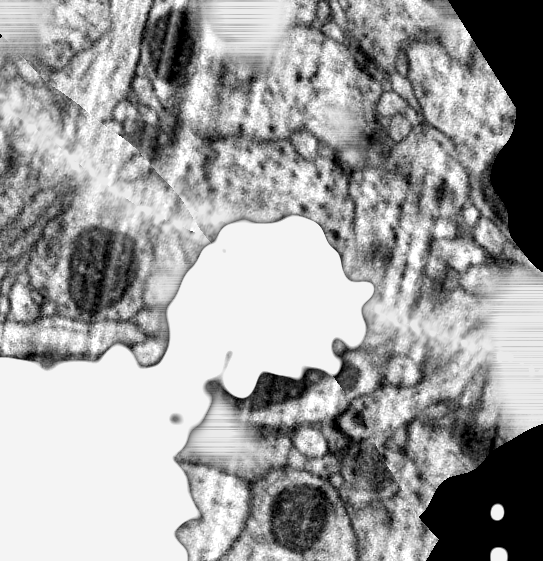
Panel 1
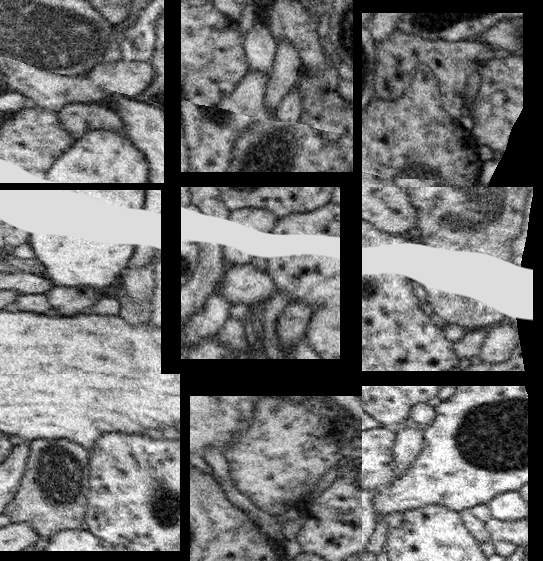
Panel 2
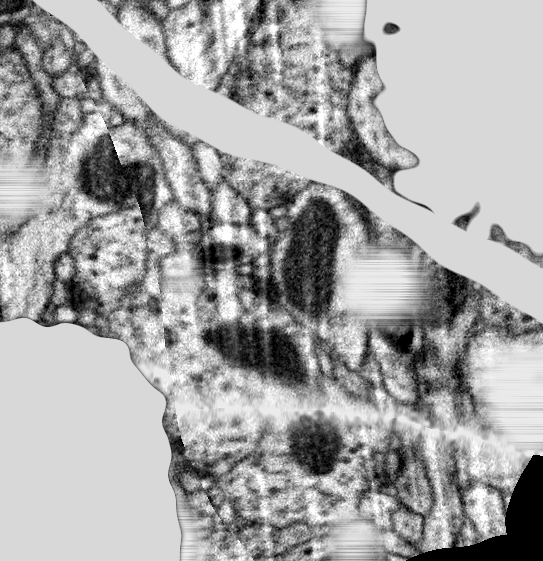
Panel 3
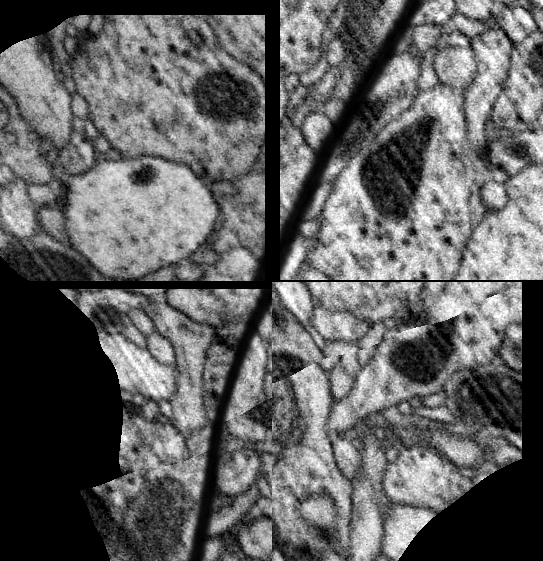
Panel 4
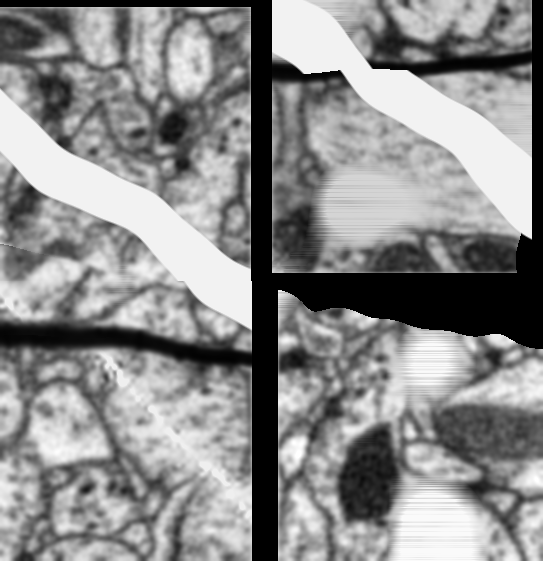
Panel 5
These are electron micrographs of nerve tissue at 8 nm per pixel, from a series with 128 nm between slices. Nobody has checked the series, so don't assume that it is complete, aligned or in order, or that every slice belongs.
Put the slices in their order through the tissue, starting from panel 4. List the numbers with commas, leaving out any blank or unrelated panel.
4, 1, 3, 5, 2

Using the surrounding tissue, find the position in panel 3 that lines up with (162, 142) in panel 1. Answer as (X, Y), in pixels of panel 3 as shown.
(110, 307)

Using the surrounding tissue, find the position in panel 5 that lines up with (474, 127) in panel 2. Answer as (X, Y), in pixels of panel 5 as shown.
(15, 185)

